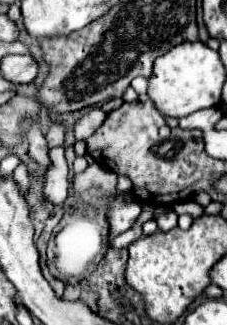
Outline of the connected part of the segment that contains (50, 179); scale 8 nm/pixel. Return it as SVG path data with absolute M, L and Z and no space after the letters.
M44 173L42 179L42 195L50 205L62 205L70 191L68 173Z

